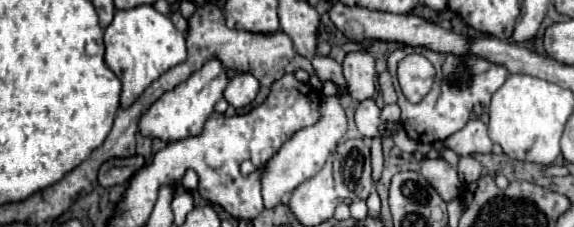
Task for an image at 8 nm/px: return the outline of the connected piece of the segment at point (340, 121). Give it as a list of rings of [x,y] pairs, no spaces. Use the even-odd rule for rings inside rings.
[[[325,96],[321,104],[321,120],[305,130],[295,132],[281,150],[259,170],[261,172],[261,196],[265,202],[265,208],[275,208],[289,192],[293,192],[301,182],[313,178],[323,164],[327,162],[329,154],[337,148],[339,138],[347,130],[347,118],[339,104],[337,96]]]

